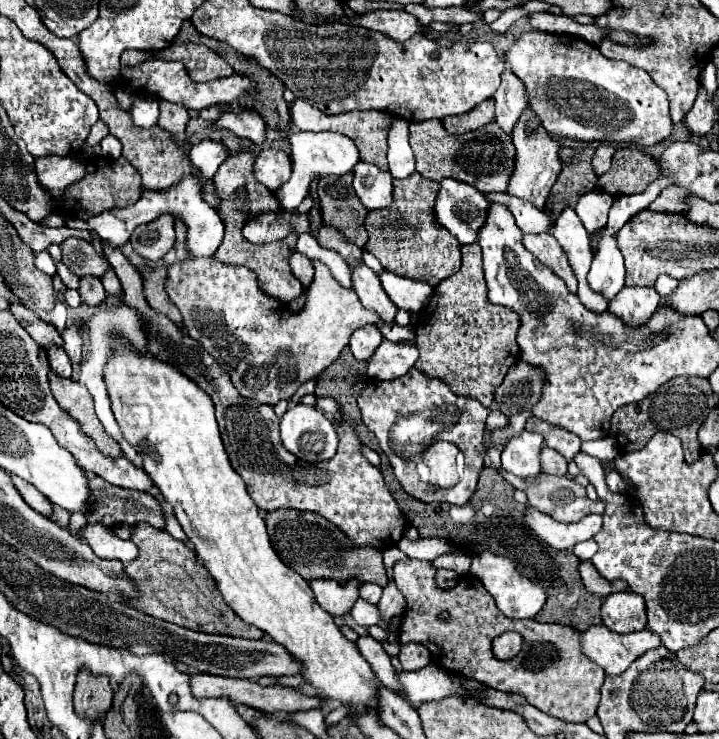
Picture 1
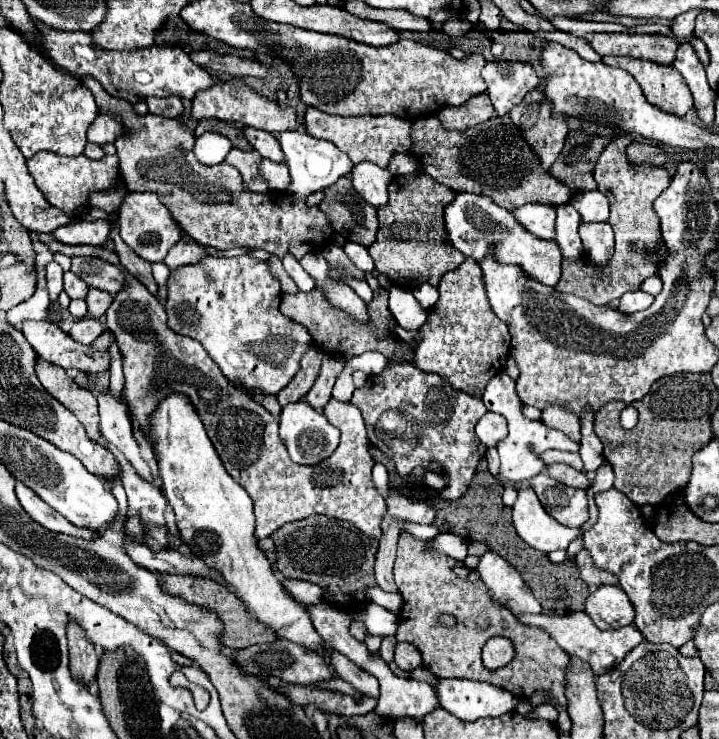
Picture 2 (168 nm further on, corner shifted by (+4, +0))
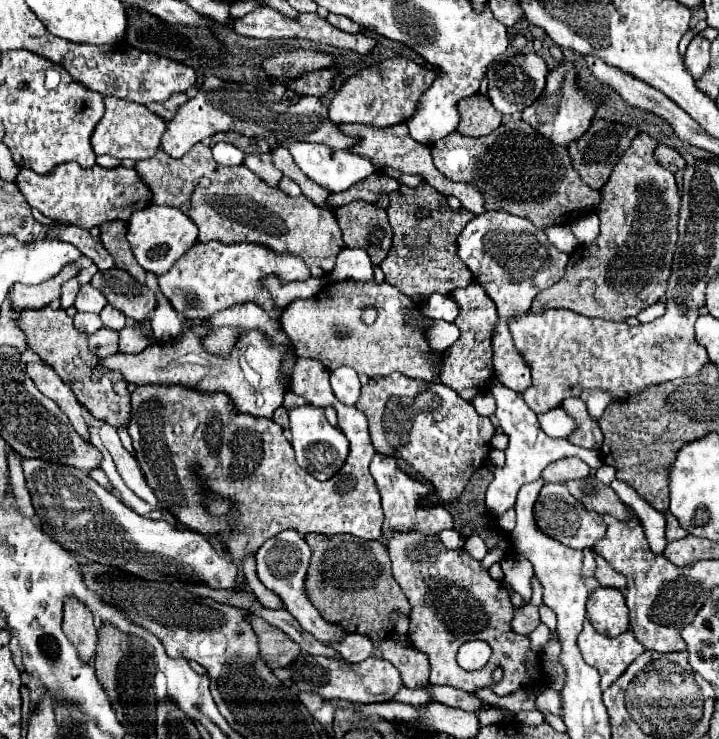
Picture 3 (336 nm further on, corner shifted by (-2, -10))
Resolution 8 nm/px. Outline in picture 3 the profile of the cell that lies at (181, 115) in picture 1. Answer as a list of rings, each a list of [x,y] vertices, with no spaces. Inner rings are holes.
[[[176,94],[176,96],[172,96],[170,100],[166,100],[166,102],[162,102],[162,104],[146,104],[146,108],[152,110],[154,114],[158,114],[164,122],[170,122],[170,120],[176,116],[176,110],[178,110],[186,100],[188,100],[186,94]]]

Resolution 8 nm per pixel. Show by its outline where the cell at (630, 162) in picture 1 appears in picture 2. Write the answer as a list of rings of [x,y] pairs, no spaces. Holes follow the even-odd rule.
[[[632,142],[630,148],[626,148],[626,156],[634,164],[650,164],[650,166],[664,166],[668,160],[668,154],[660,144],[646,144],[646,142]]]

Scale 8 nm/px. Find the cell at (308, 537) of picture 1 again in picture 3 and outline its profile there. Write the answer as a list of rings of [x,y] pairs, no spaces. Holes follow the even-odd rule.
[[[306,534],[304,540],[312,548],[306,574],[306,596],[328,622],[342,624],[348,632],[366,634],[374,642],[374,656],[380,656],[378,642],[392,632],[388,614],[400,610],[410,612],[410,604],[390,574],[388,550],[382,542],[360,540],[350,534]]]

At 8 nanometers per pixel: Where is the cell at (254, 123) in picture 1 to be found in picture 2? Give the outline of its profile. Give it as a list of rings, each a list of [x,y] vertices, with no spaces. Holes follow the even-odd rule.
[[[244,128],[246,132],[246,138],[248,142],[268,160],[274,160],[274,162],[284,162],[284,152],[278,144],[278,140],[274,138],[274,134],[270,132],[262,132],[262,130],[256,130],[256,128]]]

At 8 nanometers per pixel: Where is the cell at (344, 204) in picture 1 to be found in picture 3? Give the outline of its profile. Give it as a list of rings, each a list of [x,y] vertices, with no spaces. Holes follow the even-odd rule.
[[[354,200],[336,208],[334,214],[342,228],[344,244],[348,248],[366,250],[370,260],[378,266],[392,246],[392,230],[386,210],[364,200]]]

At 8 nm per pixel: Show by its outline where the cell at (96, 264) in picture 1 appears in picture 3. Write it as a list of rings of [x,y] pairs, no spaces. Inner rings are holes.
[[[98,270],[90,284],[106,296],[108,304],[136,322],[146,320],[156,308],[156,294],[148,286],[136,282],[126,270]]]

